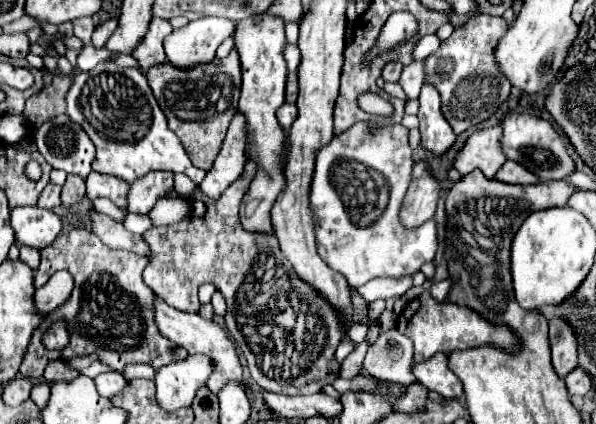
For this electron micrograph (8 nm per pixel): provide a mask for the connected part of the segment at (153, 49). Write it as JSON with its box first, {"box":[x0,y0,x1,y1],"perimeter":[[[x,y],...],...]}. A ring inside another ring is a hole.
{"box":[131,18,173,70],"perimeter":[[[153,18],[143,40],[139,42],[139,48],[135,48],[131,52],[131,56],[137,60],[137,64],[147,70],[151,64],[155,62],[163,62],[165,60],[165,50],[163,50],[163,40],[165,36],[169,36],[173,32],[169,20],[161,20],[161,18]]]}

